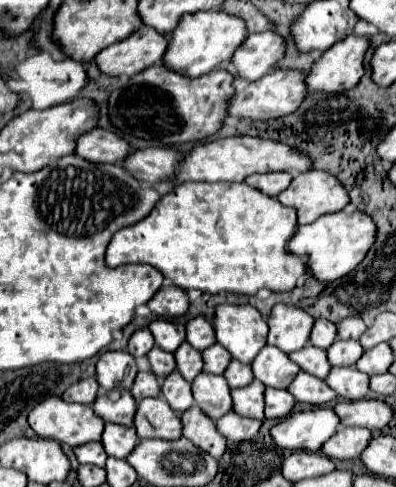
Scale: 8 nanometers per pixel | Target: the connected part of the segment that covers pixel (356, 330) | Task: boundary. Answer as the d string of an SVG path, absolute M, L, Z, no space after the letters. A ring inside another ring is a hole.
M349 316L349 318L345 318L341 324L339 324L339 338L341 340L349 340L349 338L353 338L353 340L359 340L359 336L363 334L367 330L367 326L365 326L365 322L363 322L363 318L361 316Z

